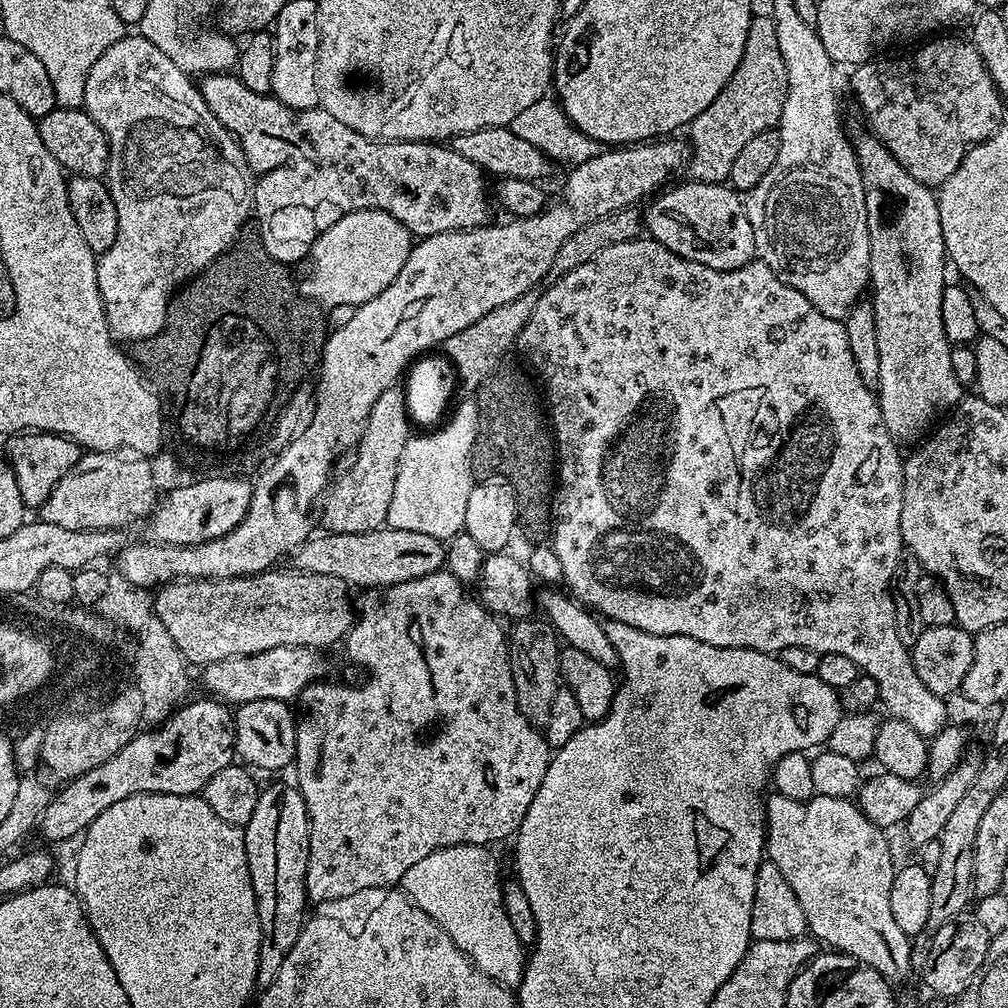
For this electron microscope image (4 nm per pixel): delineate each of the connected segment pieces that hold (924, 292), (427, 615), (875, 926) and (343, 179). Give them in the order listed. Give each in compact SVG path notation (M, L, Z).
M859 119L857 120L858 121L847 121L846 135L848 139L851 140L852 148L858 158L860 177L862 178L864 197L866 198L866 222L868 223L868 233L870 234L870 274L872 275L870 281L870 303L874 306L874 322L878 330L878 399L880 401L880 409L882 410L883 422L886 424L886 428L890 432L892 440L900 446L912 443L912 445L915 445L925 437L925 434L944 415L952 411L964 396L963 385L960 385L958 378L955 377L954 368L950 363L950 354L952 353L953 345L949 344L946 338L946 330L942 330L942 294L944 293L944 285L946 283L946 277L944 277L946 253L944 250L944 239L942 238L940 202L937 193L933 191L929 185L918 182L918 178L910 178L910 174L906 174L906 170L902 170L902 162L898 162L898 158L894 158L894 154L890 154L890 150L887 146L885 146L873 132L865 127Z
M439 570L426 574L425 577L414 578L412 581L398 582L397 585L390 585L387 588L369 588L361 591L360 601L357 599L354 604L354 616L351 628L348 629L347 636L342 641L342 648L348 651L348 656L356 664L368 668L369 680L365 684L328 684L329 682L317 682L306 686L298 697L300 712L295 713L296 717L296 758L294 769L296 768L295 787L300 789L302 798L306 802L308 811L308 821L310 822L310 854L306 862L306 890L309 901L313 905L319 906L328 900L346 898L350 894L358 894L358 890L370 890L371 888L390 888L401 883L406 870L414 862L419 862L428 854L433 854L439 848L452 847L455 844L480 844L491 845L491 840L504 840L515 837L516 831L520 829L522 818L526 818L526 810L530 810L530 802L534 802L534 794L538 794L538 786L542 786L542 778L546 778L548 761L550 759L550 749L544 740L544 733L539 727L533 726L529 720L518 710L518 702L514 694L514 678L512 677L512 667L508 661L508 642L505 629L500 629L501 621L493 618L488 609L480 603L479 599L470 597L464 593L465 585L461 581L455 580L452 573L447 570Z
M772 794L772 797L769 795L764 805L764 819L766 821L767 859L772 860L774 866L778 866L778 870L782 870L782 878L786 878L786 882L790 882L790 890L794 890L794 898L798 898L798 906L802 906L802 914L806 914L808 932L821 945L829 944L827 946L829 949L852 956L861 964L872 967L889 982L897 982L896 980L904 980L910 976L912 942L910 937L898 927L898 922L894 922L894 914L890 911L890 886L896 877L897 865L892 864L892 848L888 845L887 838L884 837L887 836L885 829L874 826L874 822L870 822L870 818L866 818L866 814L862 814L859 803L853 802L851 799L843 800L818 795L813 796L810 800L795 800L779 794Z
M227 72L201 75L198 80L198 87L200 93L204 95L206 106L210 106L214 118L218 118L218 122L228 132L228 135L236 137L236 143L240 145L241 150L244 152L244 157L248 163L248 171L254 177L254 220L260 223L258 231L262 242L266 246L266 254L270 254L270 258L274 258L279 264L293 266L292 264L298 263L303 256L305 259L311 253L312 243L326 229L334 226L334 222L338 222L351 212L361 212L362 210L385 212L398 222L402 222L402 226L406 226L406 230L416 238L433 236L434 234L446 234L447 232L465 232L467 228L483 228L485 224L493 219L493 205L490 203L490 184L487 184L489 181L486 179L486 174L478 166L474 166L474 162L469 162L466 158L462 158L462 154L455 152L447 143L425 142L423 140L381 140L363 136L358 134L358 130L350 130L350 126L338 122L338 118L334 118L334 114L330 114L322 107L294 110L271 94L266 96L254 94L254 90L248 89L240 81L239 76Z

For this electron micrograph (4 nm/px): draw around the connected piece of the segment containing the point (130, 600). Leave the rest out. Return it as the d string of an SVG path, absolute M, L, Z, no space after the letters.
M118 570L108 572L105 593L95 603L93 613L102 618L122 620L123 627L129 631L140 630L139 643L135 648L139 651L139 657L132 665L132 671L136 673L139 690L142 690L146 708L145 723L150 726L162 724L172 712L175 711L177 703L188 688L188 663L184 659L178 646L175 645L166 626L162 626L161 620L153 612L151 603L145 598L147 596L141 589L132 586L131 583Z

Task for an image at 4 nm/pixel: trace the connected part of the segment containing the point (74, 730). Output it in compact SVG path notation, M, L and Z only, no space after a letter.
M127 692L113 708L104 708L103 712L95 712L92 717L60 719L52 724L49 736L42 738L40 759L43 767L52 771L54 779L67 782L86 774L86 770L94 770L94 766L102 766L102 762L114 758L114 754L118 754L118 750L141 731L141 716L140 695Z

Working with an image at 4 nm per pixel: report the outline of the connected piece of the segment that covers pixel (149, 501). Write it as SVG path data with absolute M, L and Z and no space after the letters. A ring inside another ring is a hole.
M85 451L79 462L66 474L62 474L58 486L54 486L50 498L46 498L46 502L38 510L39 519L54 526L66 526L66 530L124 530L127 524L132 524L135 520L147 521L158 503L156 480L152 477L152 468L148 464L151 463L147 459L129 458L116 452Z

